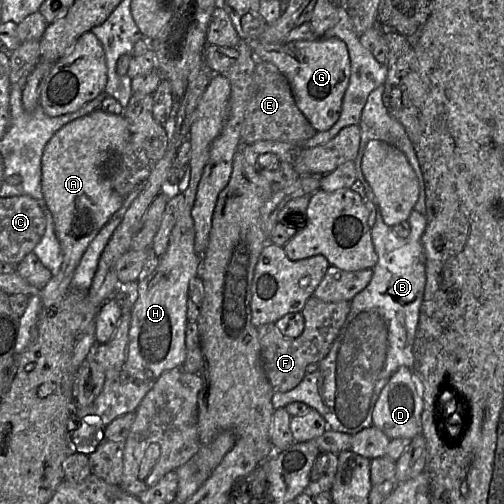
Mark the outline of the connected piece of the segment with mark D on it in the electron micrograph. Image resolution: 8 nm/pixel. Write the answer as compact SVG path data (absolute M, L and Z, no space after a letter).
M401 366L391 376L382 389L373 410L373 425L383 431L390 439L412 440L422 434L422 388L413 371Z

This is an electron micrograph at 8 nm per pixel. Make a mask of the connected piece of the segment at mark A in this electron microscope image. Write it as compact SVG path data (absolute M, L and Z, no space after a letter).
M96 109L75 119L59 129L44 148L41 162L41 187L45 202L52 213L56 236L59 240L63 262L59 272L49 280L39 296L45 308L58 306L71 290L71 280L77 265L92 240L122 207L124 197L111 185L105 175L105 166L111 156L124 151L130 141L127 121L122 115Z

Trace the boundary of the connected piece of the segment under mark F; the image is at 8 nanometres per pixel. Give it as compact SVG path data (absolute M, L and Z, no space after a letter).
M312 296L301 311L304 317L304 330L299 337L285 337L275 323L258 328L263 368L275 392L284 393L294 389L307 374L307 367L319 364L326 357L350 309L351 302L324 302Z

